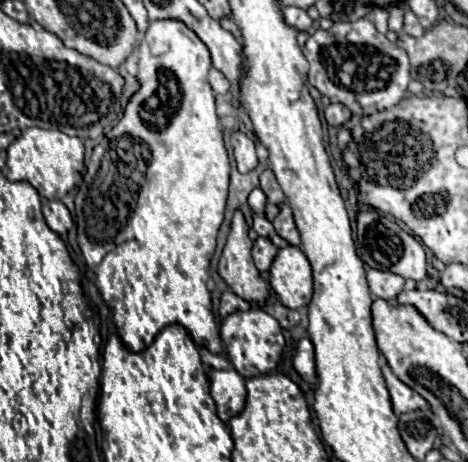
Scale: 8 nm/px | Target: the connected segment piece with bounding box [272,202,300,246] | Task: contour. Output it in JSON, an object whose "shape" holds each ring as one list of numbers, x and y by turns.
{"shape":[[284,202,280,206,280,212,278,216,274,218,274,230,280,238,284,238,288,244,294,244,294,246,300,246,300,234,296,230,296,224,294,224,294,218,292,218,292,210,290,210,290,204]]}

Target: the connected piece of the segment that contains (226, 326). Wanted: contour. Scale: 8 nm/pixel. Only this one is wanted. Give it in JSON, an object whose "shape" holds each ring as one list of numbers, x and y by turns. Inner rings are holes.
{"shape":[[252,308,248,312,234,312,234,314,226,316,222,322,220,334,222,334,222,342,226,346,228,360,232,362,236,372,244,378,262,376,262,374,268,374,270,370,274,370,282,358,282,350,286,344,280,324,270,314,266,314,264,310,258,310,258,308]]}

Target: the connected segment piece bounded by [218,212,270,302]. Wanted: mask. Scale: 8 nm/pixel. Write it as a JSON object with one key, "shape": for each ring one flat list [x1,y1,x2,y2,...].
{"shape":[[240,212,234,214,232,228,220,258,218,274,230,286,234,294,246,302,266,302,270,292,266,280,262,280,258,268,250,256,252,240,248,238,248,224]]}

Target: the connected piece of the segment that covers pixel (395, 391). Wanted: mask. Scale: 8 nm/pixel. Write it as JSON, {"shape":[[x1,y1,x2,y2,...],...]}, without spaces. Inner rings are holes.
{"shape":[[380,358,380,370,384,374,384,380,386,380,386,386,390,392,390,402,392,402,392,408,396,414,404,414,404,412,412,412,412,410,428,406,428,402,418,392,414,392,412,388,408,388,404,382,400,382,394,376,394,372,390,370,390,366,386,364,384,358]]}

